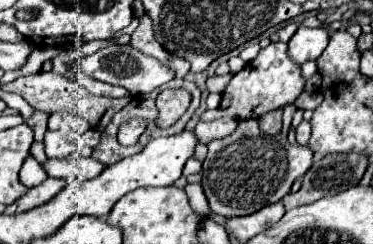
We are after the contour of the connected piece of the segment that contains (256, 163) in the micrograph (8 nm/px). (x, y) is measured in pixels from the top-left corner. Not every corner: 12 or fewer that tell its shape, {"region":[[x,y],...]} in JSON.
{"region":[[256,119],[208,143],[202,189],[222,217],[280,201],[312,151]]}

